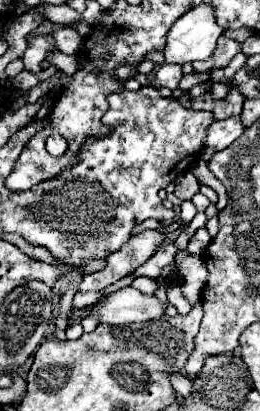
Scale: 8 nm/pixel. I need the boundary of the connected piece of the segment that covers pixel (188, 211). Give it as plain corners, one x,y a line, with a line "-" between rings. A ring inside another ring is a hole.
187,200
187,202
181,202
181,214
179,214
179,224
189,224
191,220
193,220
193,216
197,214
197,208
193,206
193,202
191,200

